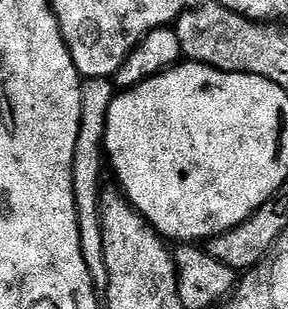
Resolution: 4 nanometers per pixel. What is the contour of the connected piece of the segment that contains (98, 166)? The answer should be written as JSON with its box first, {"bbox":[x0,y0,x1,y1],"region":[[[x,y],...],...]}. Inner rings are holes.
{"bbox":[70,81,114,268],"region":[[[83,81],[80,93],[83,106],[81,130],[78,136],[78,144],[74,156],[74,162],[70,165],[71,197],[78,222],[78,237],[81,242],[82,257],[87,267],[92,268],[92,248],[98,244],[98,236],[90,228],[102,228],[102,223],[94,224],[99,218],[99,202],[101,200],[102,168],[104,172],[105,153],[102,150],[102,136],[106,125],[106,112],[114,97],[110,83],[101,81]],[[106,84],[106,85],[105,85]]]}

